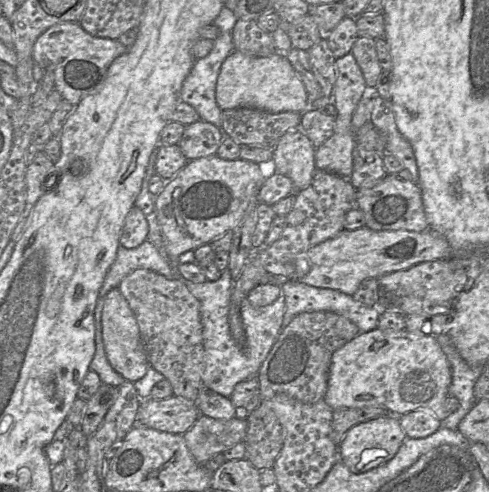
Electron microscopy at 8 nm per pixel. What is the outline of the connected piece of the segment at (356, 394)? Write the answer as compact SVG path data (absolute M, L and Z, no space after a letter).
M377 327L360 333L333 353L323 399L333 410L374 406L403 415L426 409L442 421L449 415L444 401L451 380L449 361L435 336Z

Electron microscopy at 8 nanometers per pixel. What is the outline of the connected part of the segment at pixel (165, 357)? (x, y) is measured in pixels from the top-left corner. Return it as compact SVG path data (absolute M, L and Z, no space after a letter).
M145 269L126 276L118 288L135 314L150 366L171 383L174 396L196 401L204 368L203 325L196 298L181 281Z

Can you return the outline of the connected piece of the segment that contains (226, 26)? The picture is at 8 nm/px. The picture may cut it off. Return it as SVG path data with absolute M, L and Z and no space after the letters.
M223 7L213 24L220 29L219 37L214 40L211 52L204 58L195 59L191 71L185 78L180 92L181 101L191 105L200 120L210 122L222 130L222 109L216 101L216 85L223 62L235 50L232 32L238 18L234 11Z

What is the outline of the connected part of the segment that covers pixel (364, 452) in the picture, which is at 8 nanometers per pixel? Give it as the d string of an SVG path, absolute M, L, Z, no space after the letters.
M378 417L350 428L339 444L340 460L353 473L367 472L392 459L406 438L399 418Z

